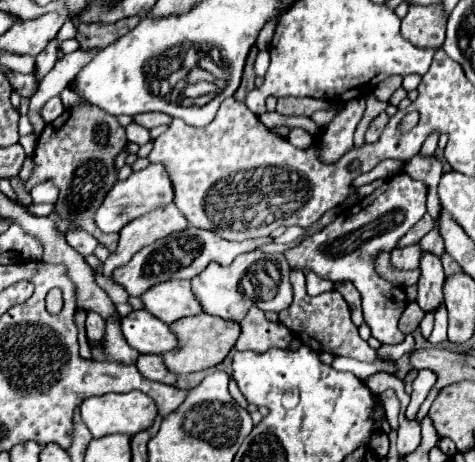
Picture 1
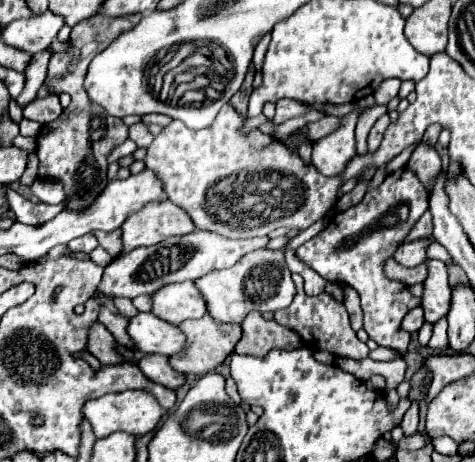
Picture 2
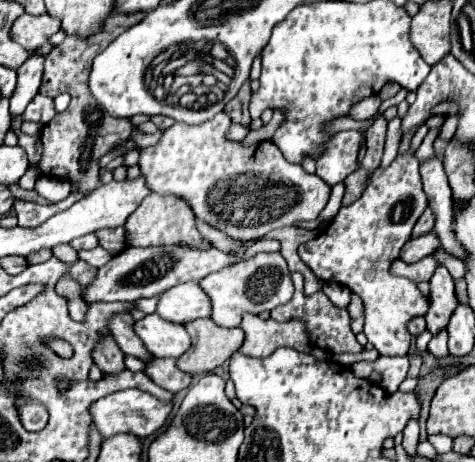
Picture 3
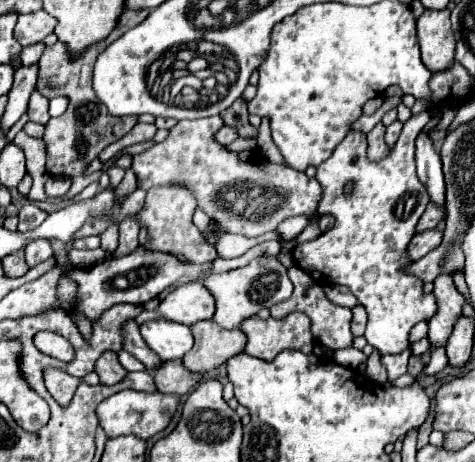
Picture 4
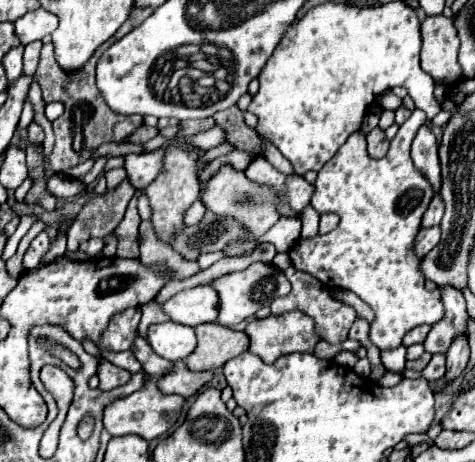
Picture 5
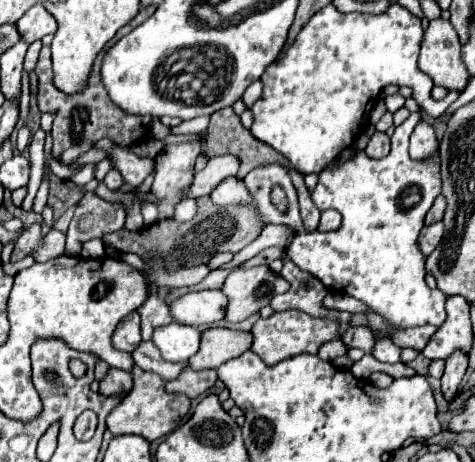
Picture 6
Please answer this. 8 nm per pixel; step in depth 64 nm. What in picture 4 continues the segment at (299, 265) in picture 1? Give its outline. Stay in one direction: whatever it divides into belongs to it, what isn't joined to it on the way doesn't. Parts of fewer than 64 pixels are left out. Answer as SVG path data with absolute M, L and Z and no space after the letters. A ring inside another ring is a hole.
M422 112L404 122L400 142L396 142L392 154L380 162L366 160L366 136L362 132L348 132L336 146L336 152L332 152L316 172L324 188L318 208L320 212L334 214L336 224L316 240L298 244L292 254L294 262L316 282L342 284L352 290L368 312L366 340L380 354L400 354L408 350L410 328L420 320L432 318L436 312L434 296L424 294L422 282L404 272L410 264L406 246L430 202L426 188L416 176L416 158L412 152L412 144L428 120L428 112ZM348 180L354 182L354 190L346 198L342 188Z

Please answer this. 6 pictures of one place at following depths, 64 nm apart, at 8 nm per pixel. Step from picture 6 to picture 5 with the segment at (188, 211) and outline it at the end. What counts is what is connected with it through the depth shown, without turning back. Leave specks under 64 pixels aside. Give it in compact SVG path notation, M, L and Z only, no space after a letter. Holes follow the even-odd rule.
M198 200L198 202L194 202L190 208L188 208L188 212L186 212L186 218L188 218L188 226L196 226L202 218L204 218L204 214L206 214L206 208L204 208L204 204Z

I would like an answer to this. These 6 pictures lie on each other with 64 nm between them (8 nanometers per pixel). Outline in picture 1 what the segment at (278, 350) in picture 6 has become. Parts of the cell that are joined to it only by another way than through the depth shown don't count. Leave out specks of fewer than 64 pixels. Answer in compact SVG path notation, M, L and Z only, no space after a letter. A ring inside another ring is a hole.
M256 306L248 310L248 314L240 322L242 334L236 342L236 350L254 350L266 352L270 348L288 348L294 334L278 322L268 322L264 312Z

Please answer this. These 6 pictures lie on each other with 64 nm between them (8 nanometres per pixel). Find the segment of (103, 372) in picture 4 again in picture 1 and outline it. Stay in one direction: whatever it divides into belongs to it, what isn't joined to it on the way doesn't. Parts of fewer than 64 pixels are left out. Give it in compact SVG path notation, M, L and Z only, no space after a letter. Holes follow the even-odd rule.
M88 310L86 334L88 334L88 342L98 342L104 336L104 318L98 312Z

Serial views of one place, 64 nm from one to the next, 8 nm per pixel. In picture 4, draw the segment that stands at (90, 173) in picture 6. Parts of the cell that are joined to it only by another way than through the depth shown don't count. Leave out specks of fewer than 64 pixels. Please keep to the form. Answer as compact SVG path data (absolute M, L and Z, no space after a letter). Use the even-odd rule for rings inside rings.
M136 124L134 130L132 130L128 136L124 136L124 138L116 140L114 144L110 144L110 146L100 154L100 160L102 160L104 164L108 164L116 152L120 152L120 150L126 148L126 146L132 146L132 144L138 144L138 142L144 142L144 140L150 140L150 138L154 136L154 132L156 132L156 126L154 126L154 124Z

